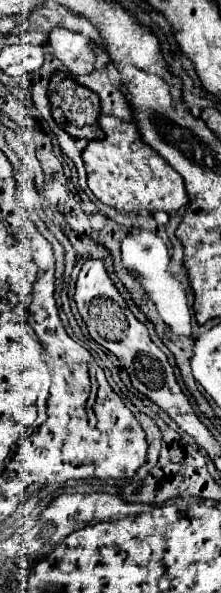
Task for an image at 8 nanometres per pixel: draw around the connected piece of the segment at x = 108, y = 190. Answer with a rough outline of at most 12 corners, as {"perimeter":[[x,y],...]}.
{"perimeter":[[102,115],[88,187],[124,213],[188,203],[182,175],[134,123]]}

